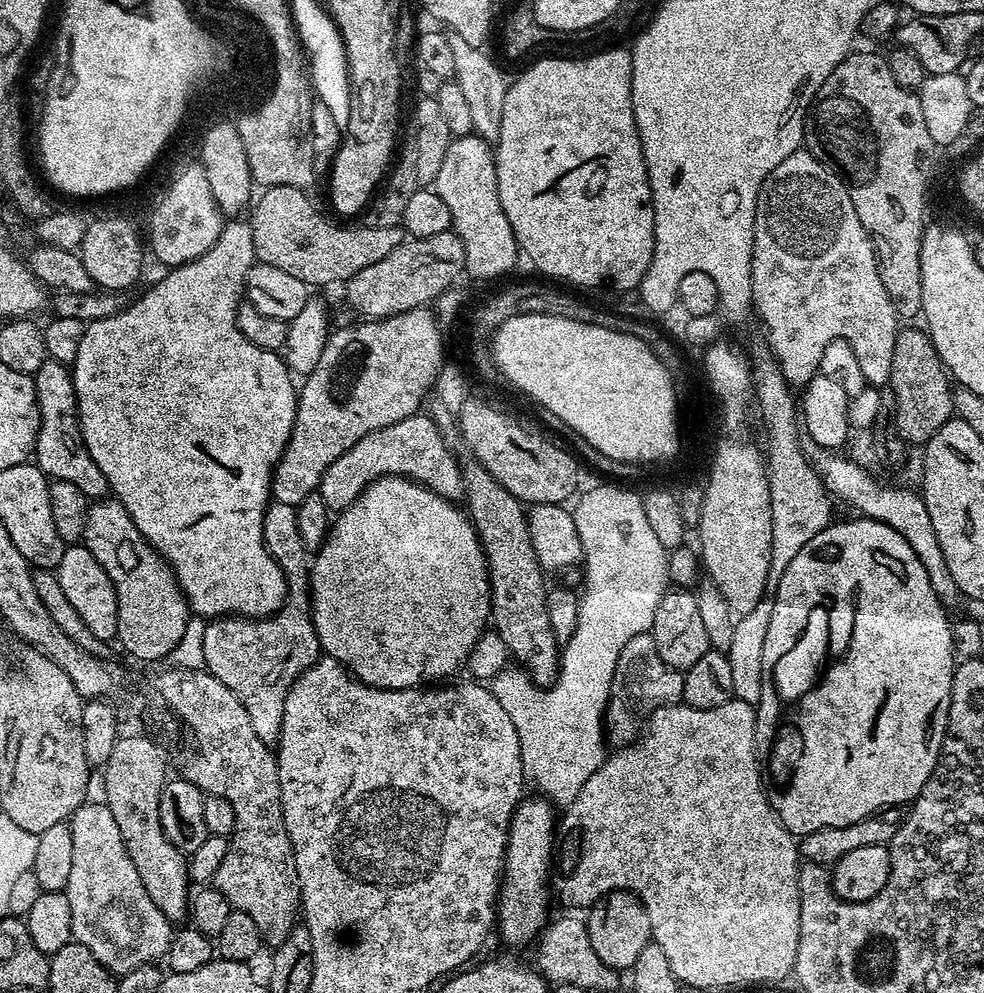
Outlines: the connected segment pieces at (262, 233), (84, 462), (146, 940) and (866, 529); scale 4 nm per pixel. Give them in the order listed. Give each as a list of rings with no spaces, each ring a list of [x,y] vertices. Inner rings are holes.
[[[274,186],[263,189],[255,197],[250,208],[250,223],[254,234],[254,254],[259,263],[276,266],[287,274],[300,278],[309,286],[339,285],[347,282],[358,270],[364,270],[366,266],[378,262],[378,258],[386,258],[390,250],[394,250],[406,239],[405,233],[399,227],[343,228],[342,225],[327,220],[312,205],[308,194],[303,188]]]
[[[46,358],[32,375],[35,382],[35,401],[39,408],[39,428],[34,446],[34,462],[52,480],[72,482],[90,500],[103,499],[109,486],[102,470],[86,450],[77,414],[77,396],[71,369],[57,360]]]
[[[97,802],[93,808],[88,807],[77,808],[70,817],[74,862],[70,865],[70,882],[66,891],[70,902],[72,939],[86,946],[98,958],[98,962],[102,962],[102,966],[106,966],[113,974],[129,972],[140,964],[156,964],[159,956],[161,959],[167,953],[173,925],[162,914],[162,910],[150,902],[150,894],[146,894],[146,886],[142,886],[142,878],[138,878],[138,870],[134,870],[134,862],[130,862],[130,854],[126,854],[122,834],[108,805]]]
[[[855,518],[856,520],[844,520],[833,522],[823,528],[794,558],[790,566],[782,574],[780,580],[775,581],[776,597],[770,600],[772,613],[770,614],[770,626],[766,626],[766,643],[762,645],[762,698],[755,705],[756,722],[774,722],[779,725],[782,719],[780,707],[784,707],[785,713],[796,712],[800,724],[804,724],[804,760],[800,760],[800,772],[796,772],[796,784],[792,784],[792,792],[784,796],[784,800],[771,800],[772,809],[776,816],[791,832],[793,837],[799,838],[810,834],[814,830],[822,830],[826,826],[850,826],[867,816],[873,816],[881,808],[904,806],[916,799],[916,795],[926,786],[930,774],[940,757],[940,747],[944,741],[944,731],[948,729],[948,711],[950,710],[950,686],[952,685],[952,669],[958,663],[957,653],[954,651],[954,637],[952,634],[953,621],[948,620],[949,610],[944,601],[934,592],[930,584],[930,576],[926,568],[919,561],[918,554],[910,550],[910,542],[898,534],[886,522],[878,522],[867,518]],[[814,610],[824,610],[826,614],[826,650],[820,664],[820,678],[816,686],[808,688],[804,692],[798,692],[793,700],[784,700],[782,690],[778,690],[776,680],[776,668],[782,662],[784,650],[794,650],[798,642],[804,638],[808,620]]]

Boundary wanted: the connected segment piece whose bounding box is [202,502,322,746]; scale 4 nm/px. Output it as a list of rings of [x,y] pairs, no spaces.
[[[269,503],[264,511],[264,545],[270,550],[270,554],[274,558],[274,562],[278,562],[278,566],[282,570],[282,574],[288,583],[288,599],[276,612],[270,616],[262,616],[259,618],[212,618],[205,623],[204,637],[202,638],[202,654],[204,655],[204,668],[210,674],[214,674],[214,678],[218,678],[218,682],[222,682],[222,686],[226,686],[226,690],[230,690],[234,694],[234,698],[238,698],[238,702],[242,702],[242,706],[246,710],[247,717],[250,718],[250,726],[254,726],[254,734],[258,734],[258,738],[262,738],[262,742],[272,746],[280,739],[280,726],[282,724],[282,706],[284,705],[288,687],[316,660],[322,655],[320,639],[314,630],[314,622],[312,621],[312,609],[310,607],[310,556],[306,551],[302,538],[298,534],[298,518],[296,517],[296,509],[290,504]]]

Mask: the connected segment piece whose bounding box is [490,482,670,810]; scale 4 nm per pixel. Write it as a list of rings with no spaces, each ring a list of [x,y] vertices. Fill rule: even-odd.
[[[616,482],[606,483],[610,484],[600,484],[589,492],[581,491],[574,500],[576,508],[571,509],[574,526],[578,526],[578,538],[584,551],[584,592],[579,593],[578,626],[572,637],[562,644],[555,683],[547,690],[533,682],[512,684],[511,667],[508,666],[503,667],[490,680],[494,698],[502,702],[502,710],[510,714],[510,722],[514,722],[514,730],[518,730],[525,781],[531,787],[533,784],[543,799],[560,810],[574,802],[578,790],[582,790],[590,774],[594,774],[594,770],[598,770],[598,766],[602,766],[606,758],[606,713],[618,654],[622,654],[622,646],[626,646],[630,638],[645,635],[651,629],[658,602],[670,588],[668,552],[662,546],[662,542],[658,542],[654,529],[646,519],[643,495],[639,491],[631,492],[628,489],[630,487],[621,486]]]

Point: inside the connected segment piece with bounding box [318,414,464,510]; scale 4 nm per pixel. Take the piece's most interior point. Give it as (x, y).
(414, 448)

